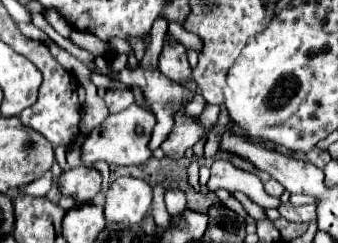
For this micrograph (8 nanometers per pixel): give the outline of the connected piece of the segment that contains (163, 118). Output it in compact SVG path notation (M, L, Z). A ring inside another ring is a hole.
M125 67L119 73L115 73L113 79L127 87L139 87L147 105L153 109L153 113L157 117L157 127L153 129L153 135L149 141L151 151L155 151L173 131L175 113L185 103L191 103L195 99L193 91L189 91L181 83L171 81L169 77L161 75L159 69L145 71L139 67L139 69L131 71L129 67Z

